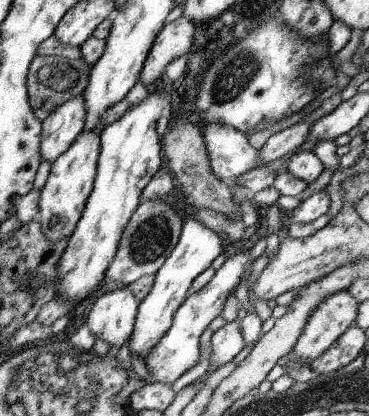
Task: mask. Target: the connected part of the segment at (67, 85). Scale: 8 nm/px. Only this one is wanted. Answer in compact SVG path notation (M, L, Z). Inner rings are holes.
M36 55L26 75L26 92L34 116L43 121L55 107L83 92L87 84L87 64L56 55Z

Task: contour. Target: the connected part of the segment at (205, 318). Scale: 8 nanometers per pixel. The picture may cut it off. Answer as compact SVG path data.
M249 247L225 260L205 287L194 294L188 294L179 308L173 312L168 330L152 346L144 360L145 367L149 371L149 383L172 385L182 374L198 363L199 337L213 318L221 313L225 299L238 284L241 274L250 270L253 261L249 262L248 253Z

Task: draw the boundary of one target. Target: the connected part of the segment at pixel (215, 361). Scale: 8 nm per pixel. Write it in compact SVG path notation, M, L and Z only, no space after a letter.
M233 320L226 323L222 328L219 328L211 336L211 340L209 340L209 344L211 345L209 373L232 361L244 348L239 324L239 320Z

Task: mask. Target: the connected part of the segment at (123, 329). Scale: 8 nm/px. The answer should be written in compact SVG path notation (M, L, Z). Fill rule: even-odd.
M125 285L114 292L105 292L93 302L85 324L95 339L108 343L113 353L132 334L138 304Z

